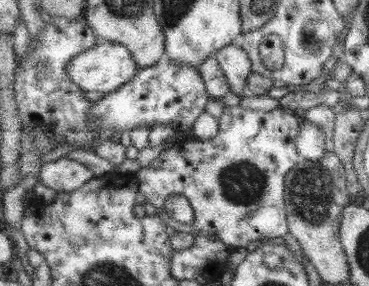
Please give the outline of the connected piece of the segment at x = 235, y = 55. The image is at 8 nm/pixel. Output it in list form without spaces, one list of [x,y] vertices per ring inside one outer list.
[[[234,42],[217,50],[213,54],[213,58],[227,79],[230,92],[241,98],[246,78],[251,71],[245,50],[237,47]]]

